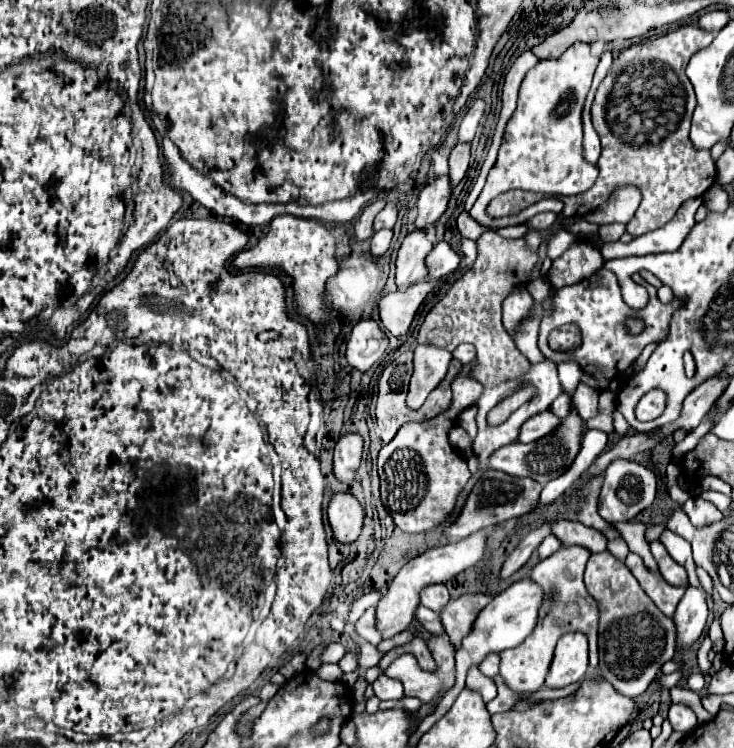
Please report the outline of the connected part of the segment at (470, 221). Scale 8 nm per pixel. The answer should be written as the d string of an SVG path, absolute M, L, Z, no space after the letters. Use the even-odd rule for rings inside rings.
M463 211L458 216L456 227L462 237L474 241L476 241L485 231L491 230L477 223L466 211Z

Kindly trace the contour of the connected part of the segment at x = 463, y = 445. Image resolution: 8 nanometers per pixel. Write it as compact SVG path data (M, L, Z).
M459 425L451 427L451 431L449 431L449 441L451 441L451 445L457 447L457 449L467 449L467 447L471 447L471 439L467 437L467 433L465 433Z

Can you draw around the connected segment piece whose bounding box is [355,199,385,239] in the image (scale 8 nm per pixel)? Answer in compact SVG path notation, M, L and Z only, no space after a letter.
M379 199L379 201L375 201L375 203L369 203L369 205L363 209L363 213L361 213L361 215L357 217L357 221L355 221L355 237L357 237L357 239L371 239L371 235L373 235L373 229L371 229L373 219L375 219L375 215L377 215L383 207L385 207L385 201Z

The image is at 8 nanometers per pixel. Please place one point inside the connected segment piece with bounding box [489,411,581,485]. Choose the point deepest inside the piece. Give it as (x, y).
(545, 459)

